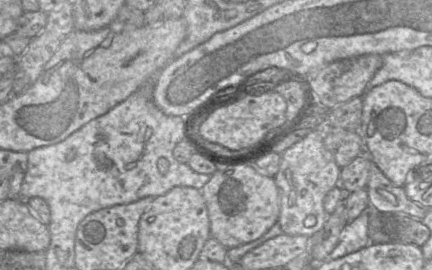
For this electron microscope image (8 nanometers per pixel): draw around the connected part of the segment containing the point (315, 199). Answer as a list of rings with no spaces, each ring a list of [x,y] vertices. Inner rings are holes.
[[[325,128],[313,129],[305,138],[281,155],[280,168],[274,179],[280,192],[278,223],[286,235],[310,238],[324,227],[329,216],[324,209],[324,199],[339,185],[341,168],[326,151],[324,135]],[[309,215],[317,219],[313,227],[304,225]]]

